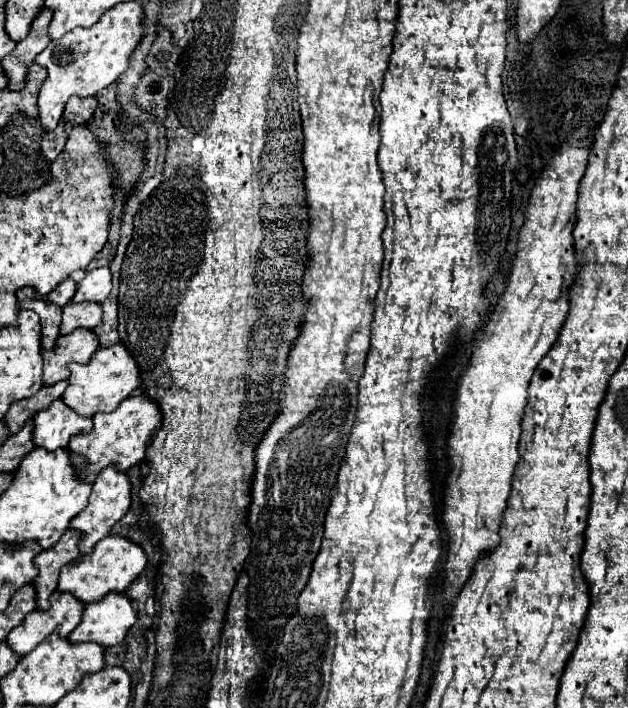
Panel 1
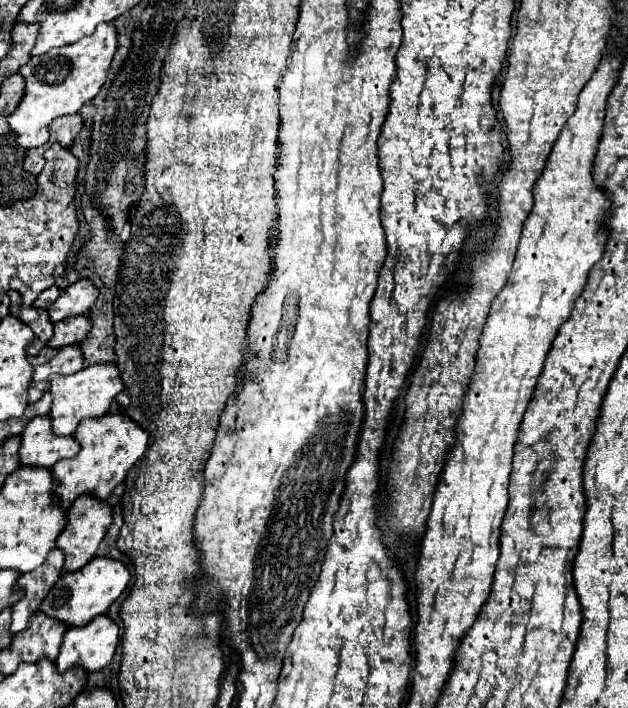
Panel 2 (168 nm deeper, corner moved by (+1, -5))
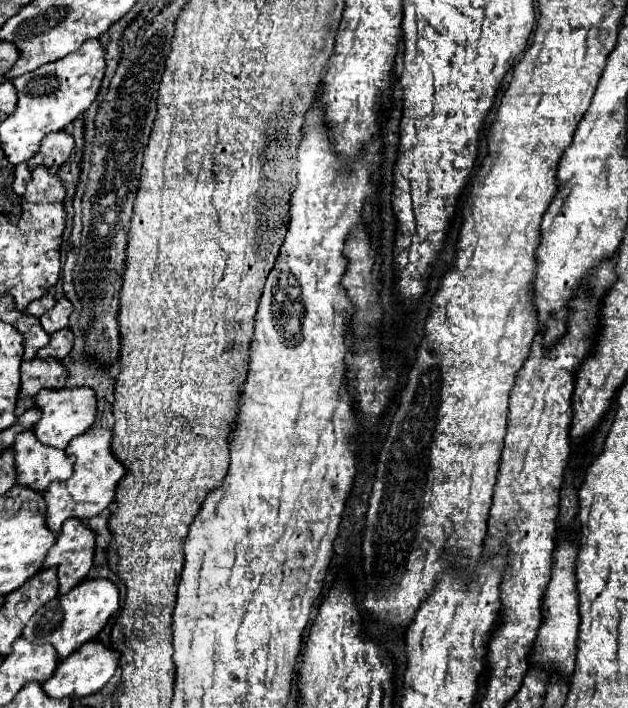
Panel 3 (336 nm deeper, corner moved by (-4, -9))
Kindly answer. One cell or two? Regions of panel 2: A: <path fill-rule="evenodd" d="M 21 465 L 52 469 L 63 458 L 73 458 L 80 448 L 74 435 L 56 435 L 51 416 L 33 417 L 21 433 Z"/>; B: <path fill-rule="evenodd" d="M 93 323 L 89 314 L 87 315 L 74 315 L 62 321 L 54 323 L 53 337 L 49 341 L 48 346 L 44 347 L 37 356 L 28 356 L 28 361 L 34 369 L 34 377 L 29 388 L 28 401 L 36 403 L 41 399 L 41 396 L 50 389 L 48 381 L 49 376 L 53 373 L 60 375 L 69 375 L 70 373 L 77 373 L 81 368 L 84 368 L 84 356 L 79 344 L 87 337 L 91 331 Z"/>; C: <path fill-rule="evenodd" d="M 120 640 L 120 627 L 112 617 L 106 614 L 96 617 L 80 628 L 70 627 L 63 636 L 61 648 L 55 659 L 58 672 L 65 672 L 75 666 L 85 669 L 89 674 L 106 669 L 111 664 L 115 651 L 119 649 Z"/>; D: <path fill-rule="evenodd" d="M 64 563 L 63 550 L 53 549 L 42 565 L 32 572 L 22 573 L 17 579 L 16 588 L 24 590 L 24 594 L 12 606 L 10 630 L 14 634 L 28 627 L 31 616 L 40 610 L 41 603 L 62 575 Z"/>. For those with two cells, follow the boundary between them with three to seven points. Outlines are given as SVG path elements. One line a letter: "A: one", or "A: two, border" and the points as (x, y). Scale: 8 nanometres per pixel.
A: one
B: two, border (78, 344), (68, 344), (61, 348), (47, 346)
C: one
D: one

